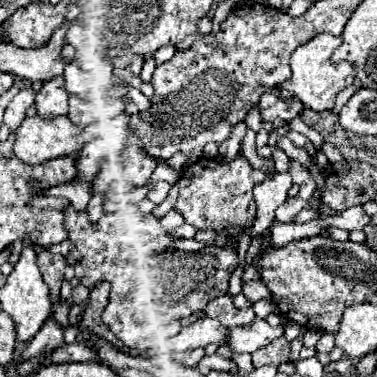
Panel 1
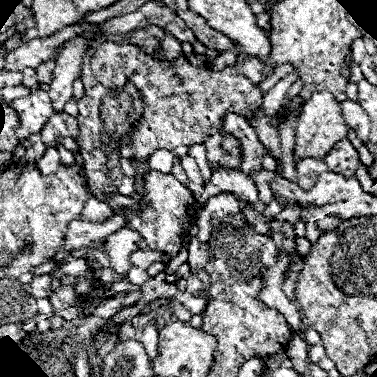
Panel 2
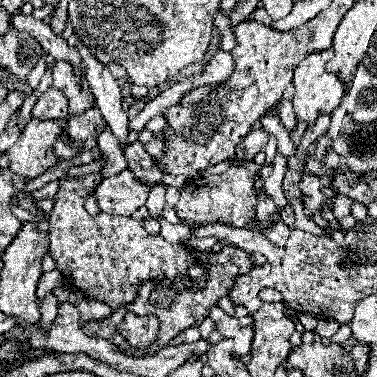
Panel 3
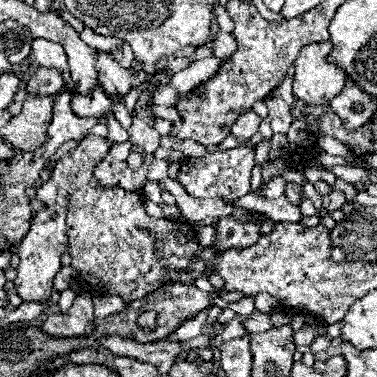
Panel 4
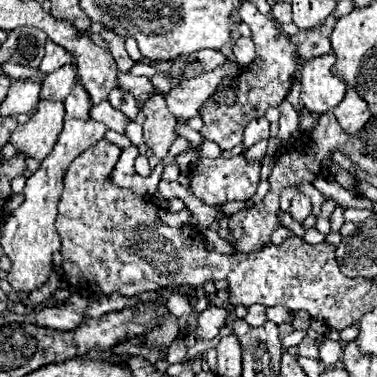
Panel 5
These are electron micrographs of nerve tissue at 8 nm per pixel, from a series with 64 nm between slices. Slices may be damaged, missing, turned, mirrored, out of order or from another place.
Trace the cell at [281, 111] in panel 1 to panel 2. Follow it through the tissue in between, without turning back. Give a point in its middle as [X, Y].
[193, 285]

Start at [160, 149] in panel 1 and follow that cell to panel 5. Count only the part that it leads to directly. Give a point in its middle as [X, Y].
[266, 82]

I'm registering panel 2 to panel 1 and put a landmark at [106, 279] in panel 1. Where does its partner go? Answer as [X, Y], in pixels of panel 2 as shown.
[170, 73]

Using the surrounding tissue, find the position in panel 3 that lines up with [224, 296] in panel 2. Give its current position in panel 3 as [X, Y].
[252, 98]

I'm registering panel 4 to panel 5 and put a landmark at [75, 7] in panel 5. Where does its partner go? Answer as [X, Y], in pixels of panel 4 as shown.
[62, 2]

